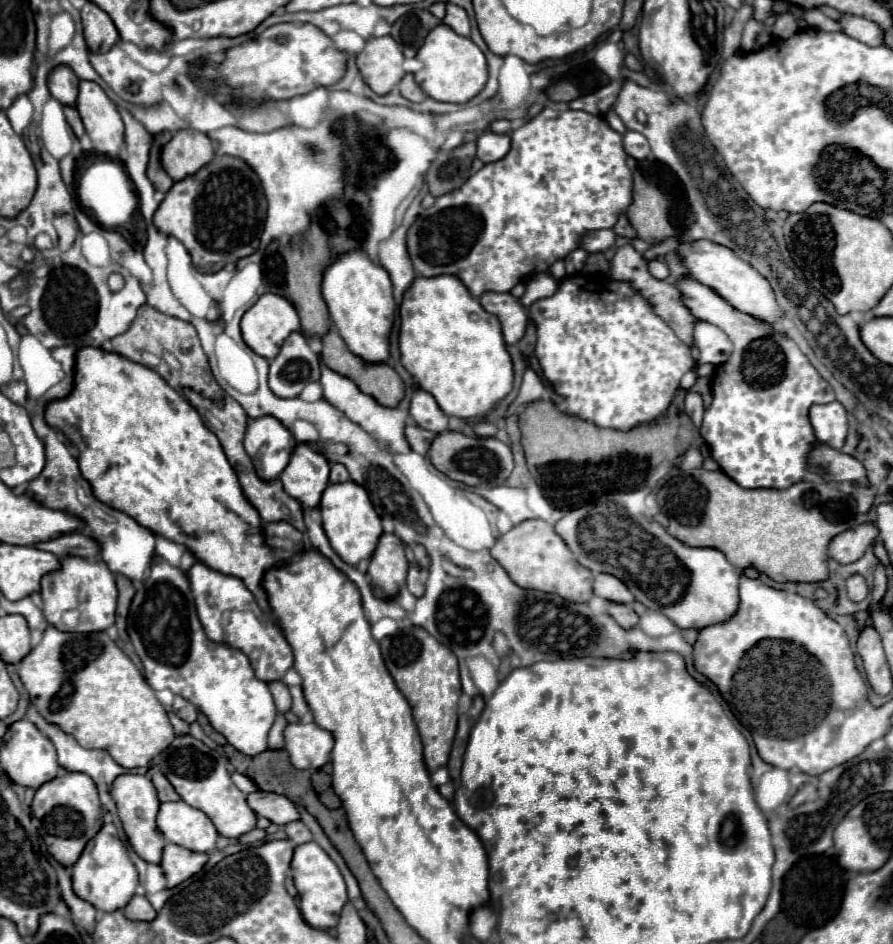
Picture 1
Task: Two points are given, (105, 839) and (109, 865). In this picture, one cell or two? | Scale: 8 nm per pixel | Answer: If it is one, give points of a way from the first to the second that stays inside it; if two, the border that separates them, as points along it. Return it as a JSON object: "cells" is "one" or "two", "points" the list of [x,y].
{"cells":"one","points":[[114,860]]}

